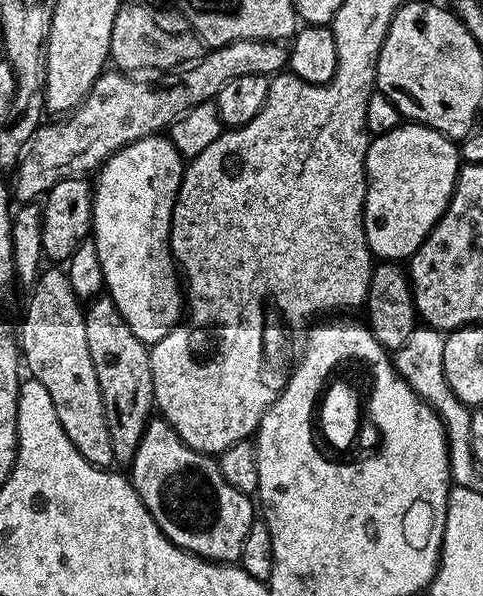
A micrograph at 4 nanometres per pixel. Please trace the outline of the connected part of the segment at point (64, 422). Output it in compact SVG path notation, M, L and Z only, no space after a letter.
M61 266L46 267L28 296L21 336L19 332L24 367L26 364L28 375L43 382L47 394L51 394L55 414L59 414L59 426L71 438L71 446L97 468L112 469L115 453L107 430L107 414L103 414L103 394L99 394L99 378L95 378L91 350L87 350L83 304L71 290L68 271Z

